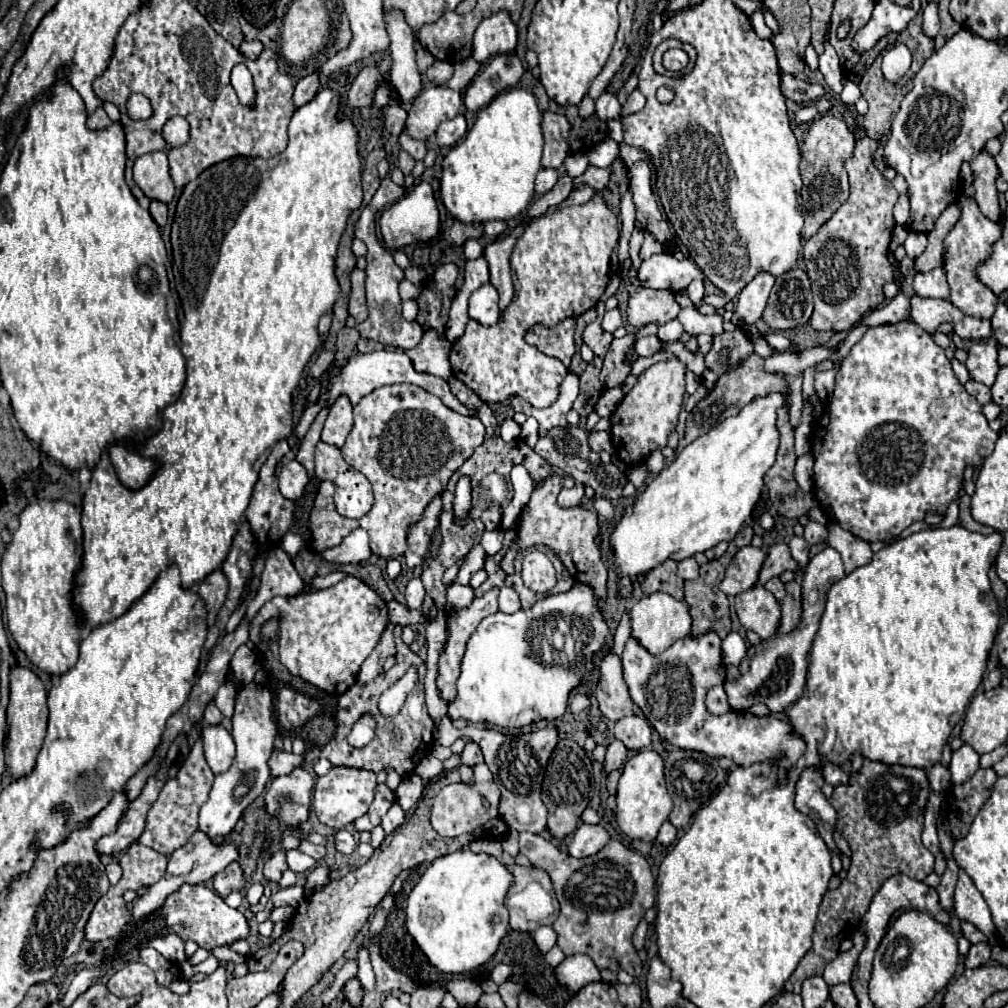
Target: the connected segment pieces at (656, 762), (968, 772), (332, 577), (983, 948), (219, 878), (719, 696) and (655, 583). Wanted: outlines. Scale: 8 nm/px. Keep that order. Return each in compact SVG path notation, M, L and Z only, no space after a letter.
M644 749L636 753L622 769L622 777L618 781L616 793L616 823L620 831L632 839L654 843L662 823L668 819L672 811L672 799L666 791L664 781L664 761L656 751Z
M962 745L952 753L952 763L950 763L950 773L952 773L952 783L964 783L970 779L976 769L978 769L978 753L970 745Z
M330 573L330 575L324 575L324 577L314 577L312 581L310 581L310 587L314 587L314 589L326 589L326 587L332 587L332 585L336 585L342 577L346 577L346 573Z
M978 943L978 945L970 947L964 965L966 965L966 969L976 969L976 967L986 965L988 959L990 959L990 947L984 943Z
M234 861L230 863L222 873L214 875L212 879L212 885L214 885L214 891L224 899L228 897L230 893L234 891L240 891L244 887L244 873L240 869L240 863Z
M722 685L718 687L712 687L708 691L708 697L706 697L706 707L712 715L724 715L728 711L732 711L732 707L728 705L728 699L726 699L726 691Z
M672 559L664 561L660 567L656 567L654 571L650 571L644 577L644 581L640 583L642 593L652 595L652 593L662 591L662 593L668 593L674 599L682 601L684 599L684 587L682 587L682 579L678 577L676 571L678 571L676 561L672 561Z

